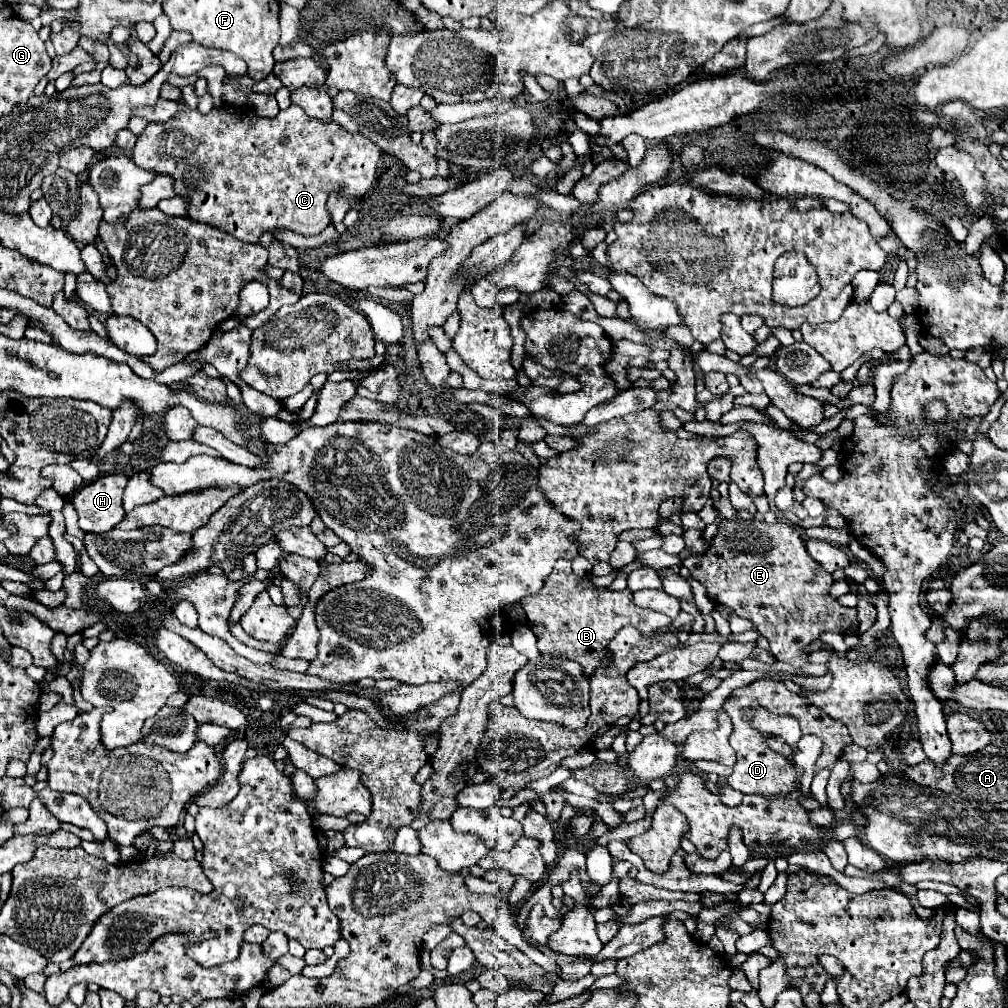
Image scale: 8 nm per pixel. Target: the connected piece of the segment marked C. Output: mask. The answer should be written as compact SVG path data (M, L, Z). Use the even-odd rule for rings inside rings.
M185 103L181 111L165 123L149 123L137 137L133 161L141 167L155 169L175 177L177 195L189 197L189 217L209 223L243 243L257 243L265 231L289 229L299 235L319 235L329 225L325 203L331 193L345 199L363 197L377 173L377 161L383 151L363 135L353 135L337 123L321 123L305 115L297 105L279 111L277 117L259 117L249 105L217 107L207 115L189 109Z

